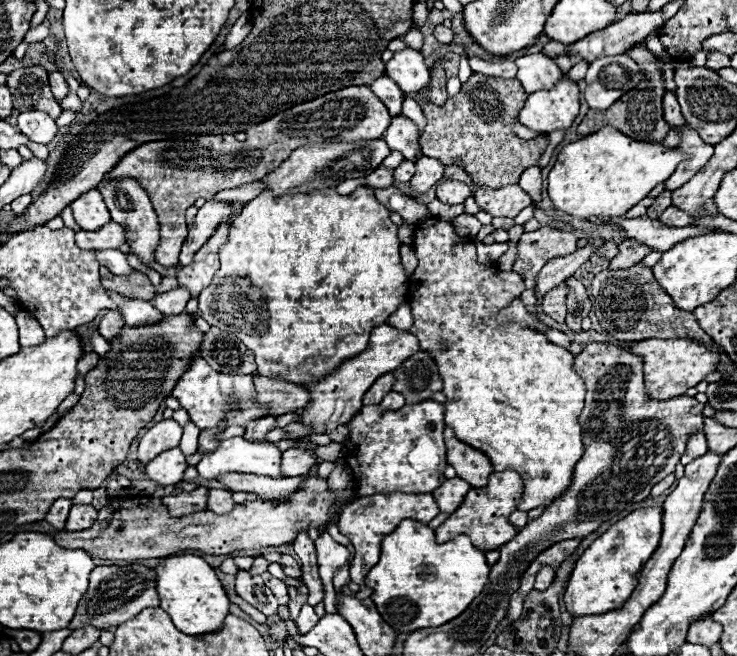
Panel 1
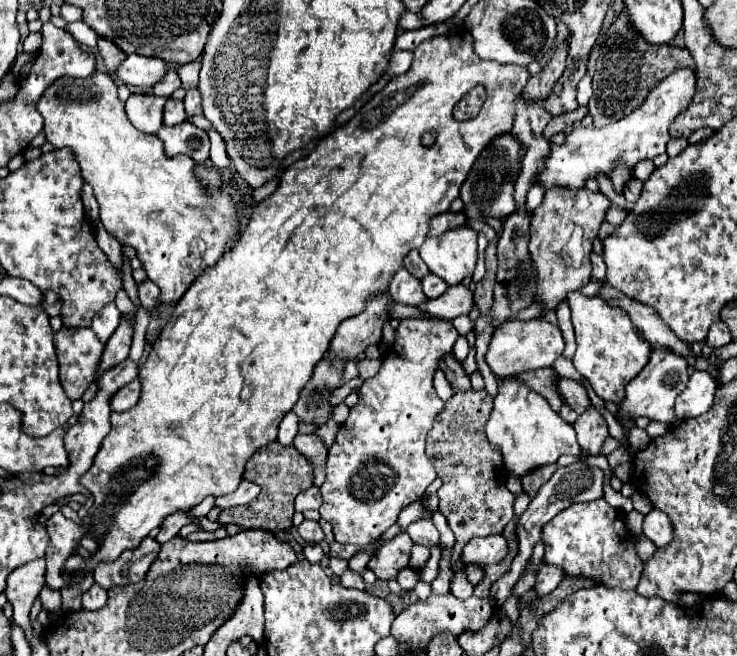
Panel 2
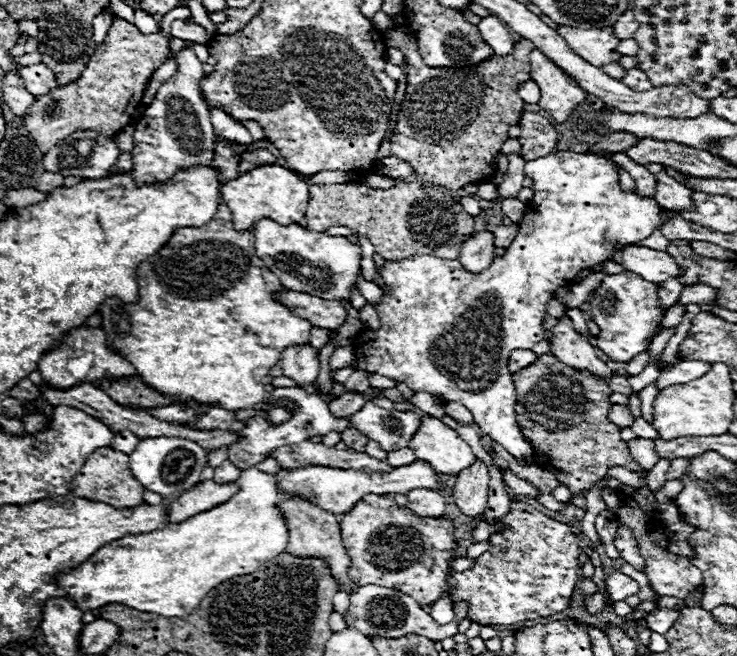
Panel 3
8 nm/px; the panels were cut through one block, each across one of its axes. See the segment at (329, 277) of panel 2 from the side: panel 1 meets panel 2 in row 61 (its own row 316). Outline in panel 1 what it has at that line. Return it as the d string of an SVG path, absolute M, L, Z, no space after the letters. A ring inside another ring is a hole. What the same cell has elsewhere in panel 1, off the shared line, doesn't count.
M430 218L418 224L414 250L418 268L408 284L414 326L408 332L418 336L420 348L430 352L438 364L438 372L444 380L442 392L446 394L446 426L454 428L458 440L484 452L494 470L502 472L512 468L522 476L524 494L516 506L518 510L528 512L538 506L548 506L568 490L574 466L584 454L578 416L584 408L586 384L574 370L574 356L536 330L518 328L516 324L508 324L502 330L492 328L490 316L522 294L524 280L516 272L500 272L478 264L474 242L458 236L450 222Z

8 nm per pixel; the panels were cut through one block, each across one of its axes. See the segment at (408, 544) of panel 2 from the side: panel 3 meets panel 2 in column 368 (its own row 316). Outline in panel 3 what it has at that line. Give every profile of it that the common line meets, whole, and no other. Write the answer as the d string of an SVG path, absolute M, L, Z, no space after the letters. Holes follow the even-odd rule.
M566 314L556 322L556 326L550 332L550 350L560 362L576 370L590 370L596 376L608 378L610 368L596 356L596 348L590 344L590 340L576 332L572 320Z

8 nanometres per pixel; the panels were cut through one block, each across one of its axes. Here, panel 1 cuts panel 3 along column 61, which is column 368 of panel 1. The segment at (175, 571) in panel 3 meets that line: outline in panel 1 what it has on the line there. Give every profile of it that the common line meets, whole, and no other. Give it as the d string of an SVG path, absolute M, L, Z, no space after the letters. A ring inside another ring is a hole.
M402 520L402 524L382 540L380 562L366 576L366 586L372 588L372 600L378 612L396 632L414 632L418 628L442 626L460 616L470 606L470 602L484 590L488 580L488 568L490 566L484 552L474 548L468 536L460 534L452 542L438 544L432 528L416 520Z

